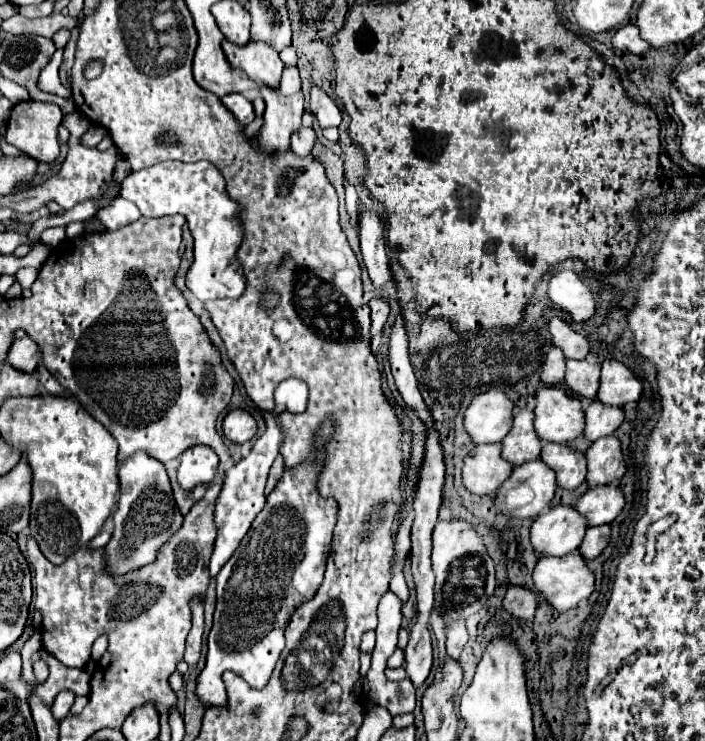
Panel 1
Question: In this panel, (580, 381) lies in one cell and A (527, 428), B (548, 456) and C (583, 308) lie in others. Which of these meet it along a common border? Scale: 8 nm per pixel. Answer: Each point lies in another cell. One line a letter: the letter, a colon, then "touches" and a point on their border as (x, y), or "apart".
A: apart
B: apart
C: apart

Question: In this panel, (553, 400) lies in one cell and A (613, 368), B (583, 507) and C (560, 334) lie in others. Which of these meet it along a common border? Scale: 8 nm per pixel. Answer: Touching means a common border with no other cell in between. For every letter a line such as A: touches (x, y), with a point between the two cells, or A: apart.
A: apart
B: apart
C: apart

